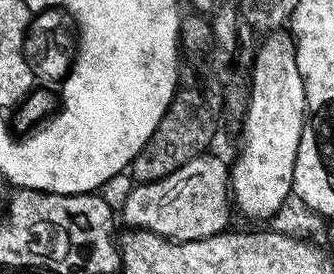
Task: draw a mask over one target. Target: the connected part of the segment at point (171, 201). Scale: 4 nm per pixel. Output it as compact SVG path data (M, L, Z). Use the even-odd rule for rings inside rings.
M204 154L185 162L181 170L152 184L135 184L123 200L121 220L135 230L161 234L170 240L204 240L228 227L229 168L219 156Z

